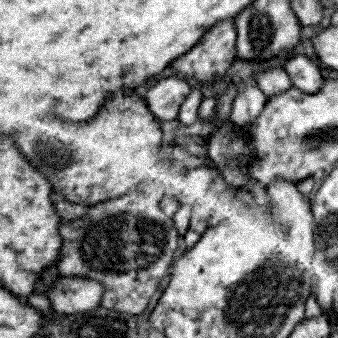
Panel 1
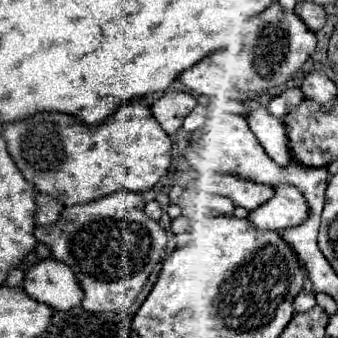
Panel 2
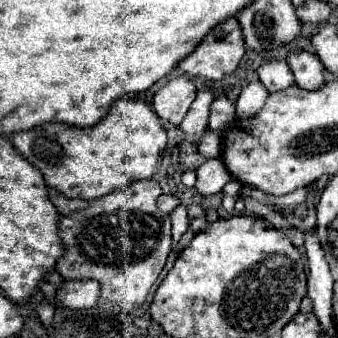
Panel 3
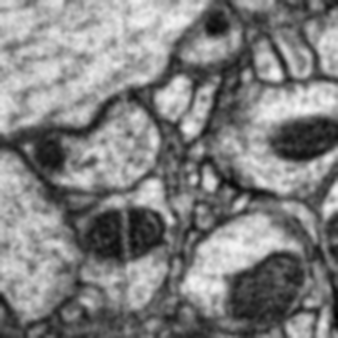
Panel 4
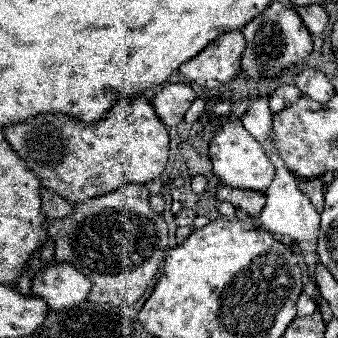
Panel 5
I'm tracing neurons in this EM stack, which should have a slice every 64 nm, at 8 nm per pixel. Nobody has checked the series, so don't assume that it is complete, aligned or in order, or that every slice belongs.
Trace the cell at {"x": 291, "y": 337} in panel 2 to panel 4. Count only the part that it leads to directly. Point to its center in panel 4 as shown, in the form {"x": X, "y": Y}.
{"x": 299, "y": 327}

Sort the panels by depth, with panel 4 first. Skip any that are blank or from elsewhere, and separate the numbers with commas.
4, 3, 1, 5, 2

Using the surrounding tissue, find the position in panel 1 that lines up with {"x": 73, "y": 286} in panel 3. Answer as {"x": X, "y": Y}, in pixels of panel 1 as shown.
{"x": 79, "y": 290}

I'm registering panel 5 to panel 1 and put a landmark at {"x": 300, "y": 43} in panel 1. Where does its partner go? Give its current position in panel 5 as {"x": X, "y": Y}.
{"x": 306, "y": 47}

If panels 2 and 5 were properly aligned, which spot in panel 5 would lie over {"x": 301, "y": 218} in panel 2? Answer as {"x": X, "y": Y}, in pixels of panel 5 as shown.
{"x": 300, "y": 224}

